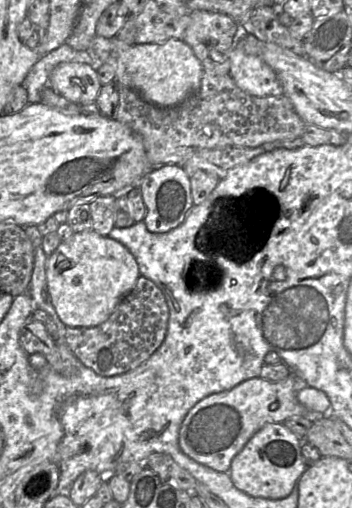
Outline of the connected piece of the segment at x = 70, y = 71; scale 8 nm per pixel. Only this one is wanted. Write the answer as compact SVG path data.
M78 62L57 65L50 74L49 86L79 105L94 103L102 87L96 66Z

